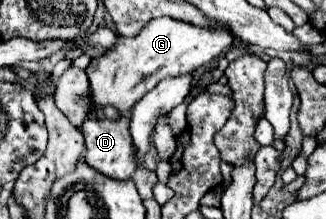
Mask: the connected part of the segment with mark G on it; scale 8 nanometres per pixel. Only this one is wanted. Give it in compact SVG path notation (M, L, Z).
M155 18L135 38L117 38L115 50L103 58L91 60L85 70L91 90L91 118L97 118L105 106L113 106L121 114L127 114L131 106L139 102L139 98L143 98L149 90L153 90L161 80L191 74L193 70L223 54L231 42L233 36L223 26L207 30L173 18Z

